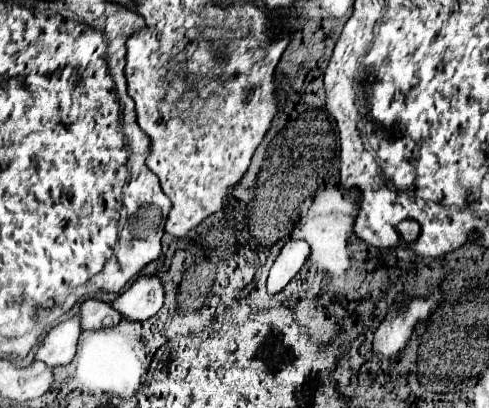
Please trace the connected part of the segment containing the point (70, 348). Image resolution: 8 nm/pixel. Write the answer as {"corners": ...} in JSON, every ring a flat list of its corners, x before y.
{"corners":[[73,316,57,324,45,336,41,348,35,354,35,360,43,360,53,368,61,364,69,364,75,358,79,336,81,336,81,316]]}

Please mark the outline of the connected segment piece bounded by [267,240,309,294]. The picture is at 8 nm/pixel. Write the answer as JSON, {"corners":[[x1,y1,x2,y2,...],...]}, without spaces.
{"corners":[[289,240,281,248,275,264,269,270,267,292,269,294,281,292,291,282,291,278,301,270,307,256,309,256,309,244,305,240]]}

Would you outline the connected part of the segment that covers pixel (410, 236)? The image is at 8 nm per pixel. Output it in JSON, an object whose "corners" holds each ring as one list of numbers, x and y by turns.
{"corners":[[403,220,399,224,399,234,403,236,405,242,415,242,419,238,419,232,421,232,421,226,415,220]]}

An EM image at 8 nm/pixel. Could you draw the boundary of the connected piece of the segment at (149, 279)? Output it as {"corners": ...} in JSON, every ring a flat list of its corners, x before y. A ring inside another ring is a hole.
{"corners":[[139,276,129,290,113,300,113,308,127,320,147,320,161,310,163,296,165,288,159,276]]}

